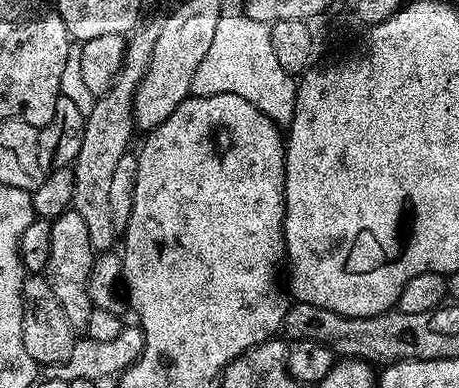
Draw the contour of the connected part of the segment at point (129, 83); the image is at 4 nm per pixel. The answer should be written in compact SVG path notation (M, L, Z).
M135 31L129 34L122 66L112 87L103 97L95 100L92 111L86 114L84 143L80 143L80 151L72 166L74 171L72 207L84 218L84 224L88 227L88 239L92 239L92 247L96 251L113 250L120 237L119 229L112 223L108 191L116 162L120 160L120 155L124 155L131 148L130 136L136 133L134 96L148 71L148 63L152 59L152 47L156 47L156 32L142 32Z

